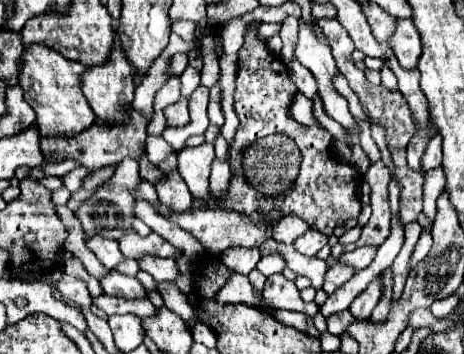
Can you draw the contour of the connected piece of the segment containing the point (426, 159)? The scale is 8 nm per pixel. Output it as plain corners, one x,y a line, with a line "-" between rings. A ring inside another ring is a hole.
439,134
427,144
427,150
425,150
425,154
423,154
423,158
421,158
421,172
425,174
425,172
429,172
429,170
433,170
433,168
437,168
437,166
441,166
441,148
439,148

